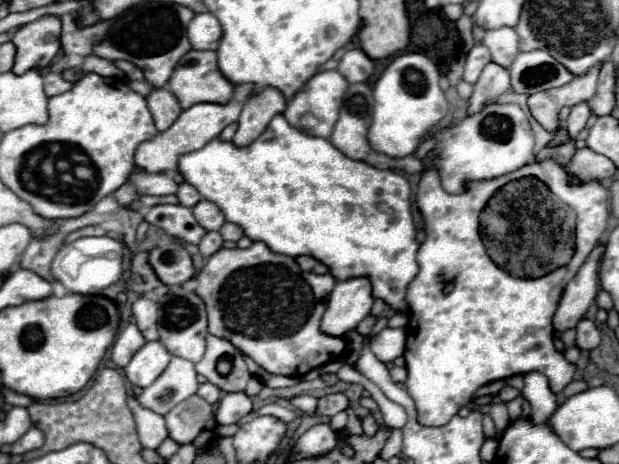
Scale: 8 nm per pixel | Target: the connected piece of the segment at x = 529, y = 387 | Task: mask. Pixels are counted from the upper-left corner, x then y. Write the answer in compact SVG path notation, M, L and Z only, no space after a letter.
M527 373L525 375L525 387L523 387L523 397L531 405L531 423L541 425L545 423L553 411L557 409L555 393L551 393L547 377L541 373Z

